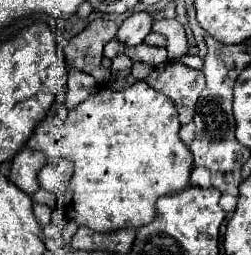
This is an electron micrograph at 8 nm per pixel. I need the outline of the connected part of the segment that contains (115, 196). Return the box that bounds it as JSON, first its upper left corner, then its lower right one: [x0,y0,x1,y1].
[28,81,192,233]

